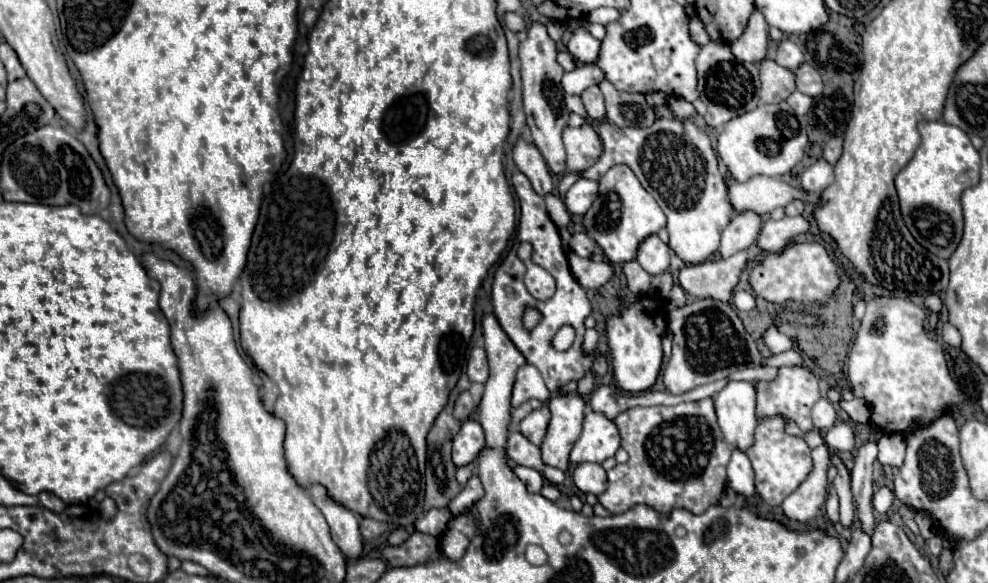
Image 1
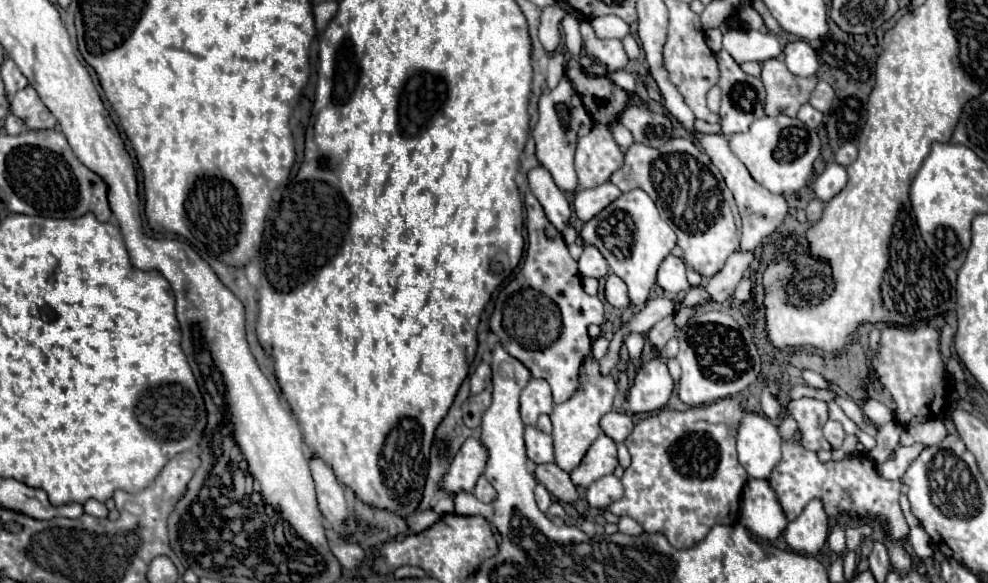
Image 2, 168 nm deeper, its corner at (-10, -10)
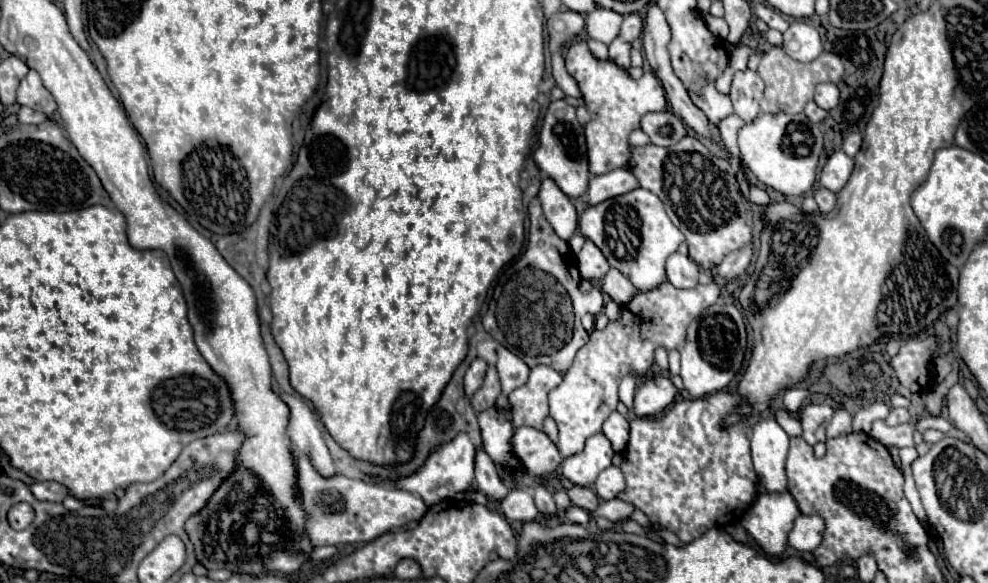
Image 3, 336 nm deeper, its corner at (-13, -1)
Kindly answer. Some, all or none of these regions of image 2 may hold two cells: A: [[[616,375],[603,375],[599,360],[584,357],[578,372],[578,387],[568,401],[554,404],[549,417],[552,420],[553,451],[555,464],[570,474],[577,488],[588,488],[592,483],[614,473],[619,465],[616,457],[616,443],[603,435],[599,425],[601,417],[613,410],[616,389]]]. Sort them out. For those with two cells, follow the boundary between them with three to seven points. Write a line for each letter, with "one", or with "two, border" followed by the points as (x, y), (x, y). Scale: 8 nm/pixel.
A: two, border (601, 434), (587, 448), (585, 455), (579, 463), (568, 473)

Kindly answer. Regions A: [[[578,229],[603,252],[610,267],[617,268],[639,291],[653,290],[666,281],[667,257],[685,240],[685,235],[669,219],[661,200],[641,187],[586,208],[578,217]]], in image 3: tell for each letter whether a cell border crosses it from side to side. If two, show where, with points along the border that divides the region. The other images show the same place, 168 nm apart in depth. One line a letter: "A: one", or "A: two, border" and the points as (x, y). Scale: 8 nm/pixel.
A: one

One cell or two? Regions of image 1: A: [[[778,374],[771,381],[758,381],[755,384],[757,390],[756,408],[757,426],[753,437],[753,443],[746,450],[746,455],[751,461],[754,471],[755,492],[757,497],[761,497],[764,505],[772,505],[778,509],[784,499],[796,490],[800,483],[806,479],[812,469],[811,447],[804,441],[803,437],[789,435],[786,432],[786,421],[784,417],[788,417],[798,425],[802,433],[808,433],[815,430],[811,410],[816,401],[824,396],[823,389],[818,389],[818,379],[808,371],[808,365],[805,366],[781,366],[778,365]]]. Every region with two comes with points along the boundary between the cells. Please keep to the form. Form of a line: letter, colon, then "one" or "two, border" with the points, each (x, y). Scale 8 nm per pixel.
A: two, border (757, 416), (769, 417), (779, 413), (783, 417)

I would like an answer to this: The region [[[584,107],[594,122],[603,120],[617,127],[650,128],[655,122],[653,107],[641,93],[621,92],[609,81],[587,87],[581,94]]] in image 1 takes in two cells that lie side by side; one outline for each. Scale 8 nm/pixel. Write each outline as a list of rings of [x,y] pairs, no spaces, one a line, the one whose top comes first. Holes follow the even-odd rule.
[[[609,81],[599,83],[605,103],[605,120],[617,127],[650,128],[655,122],[653,107],[641,93],[621,92]]]
[[[599,86],[587,87],[581,94],[581,99],[584,107],[586,107],[585,110],[594,122],[605,120],[605,103]]]

